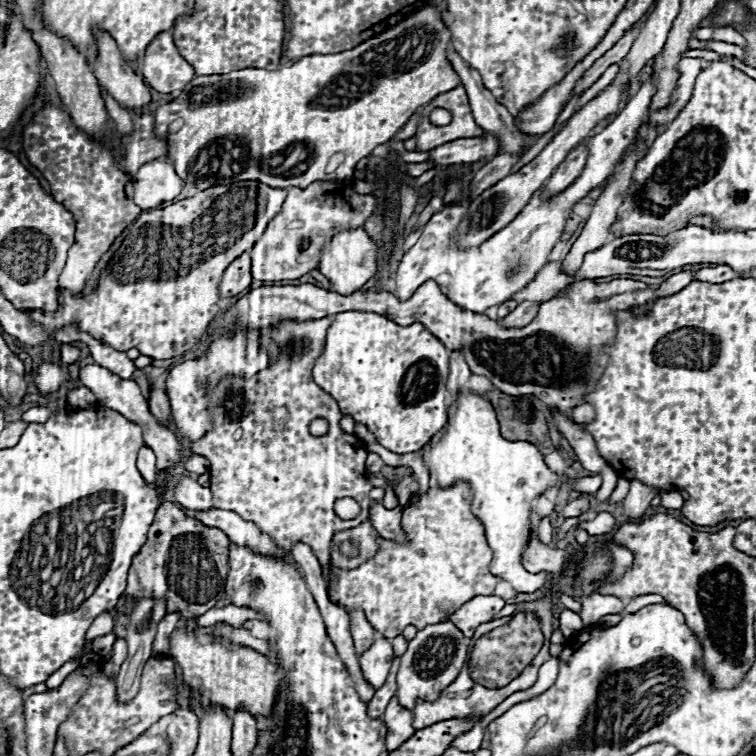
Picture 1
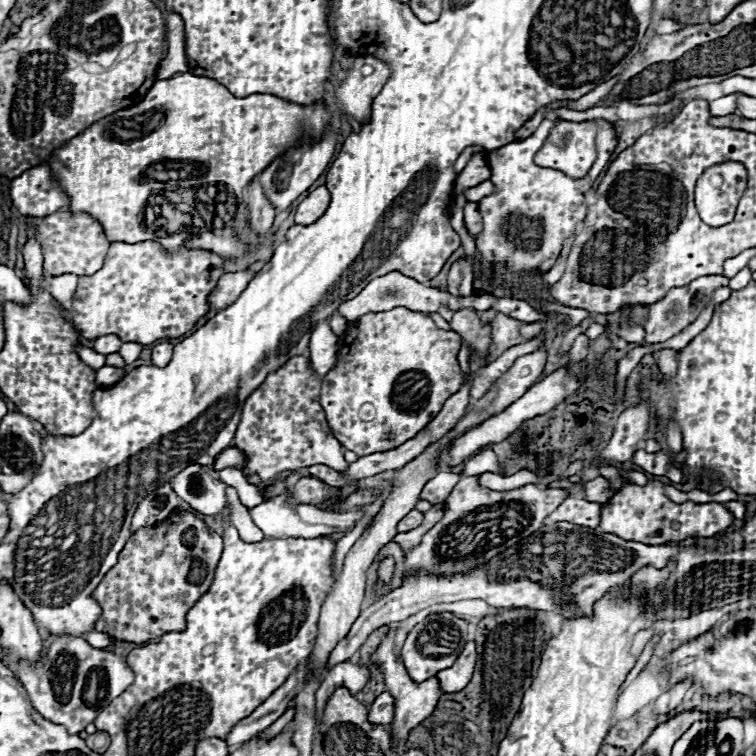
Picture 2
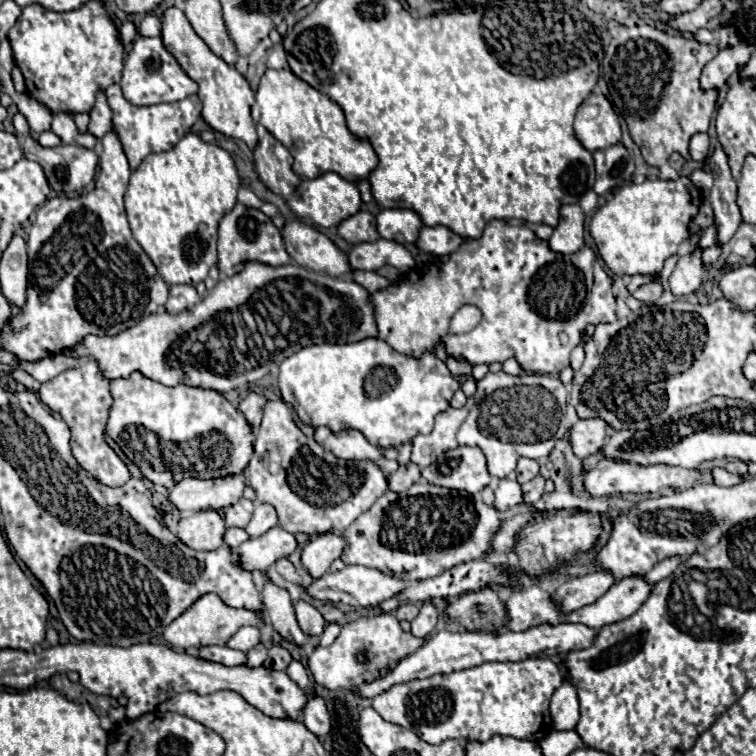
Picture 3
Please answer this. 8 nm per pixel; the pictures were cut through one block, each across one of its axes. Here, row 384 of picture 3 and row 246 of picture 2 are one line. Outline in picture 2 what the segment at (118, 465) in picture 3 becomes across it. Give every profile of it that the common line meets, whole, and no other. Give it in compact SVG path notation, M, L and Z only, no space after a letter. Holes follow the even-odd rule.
M58 210L54 214L44 216L38 238L42 246L44 256L44 270L52 276L60 274L92 274L104 266L104 258L110 246L110 240L106 238L106 232L102 224L92 218L86 212L70 212L70 210Z

